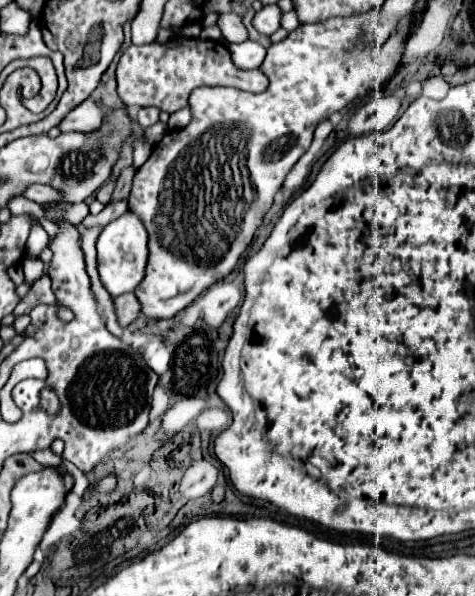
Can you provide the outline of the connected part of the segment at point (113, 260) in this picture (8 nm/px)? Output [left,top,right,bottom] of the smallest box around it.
[95,212,147,296]

